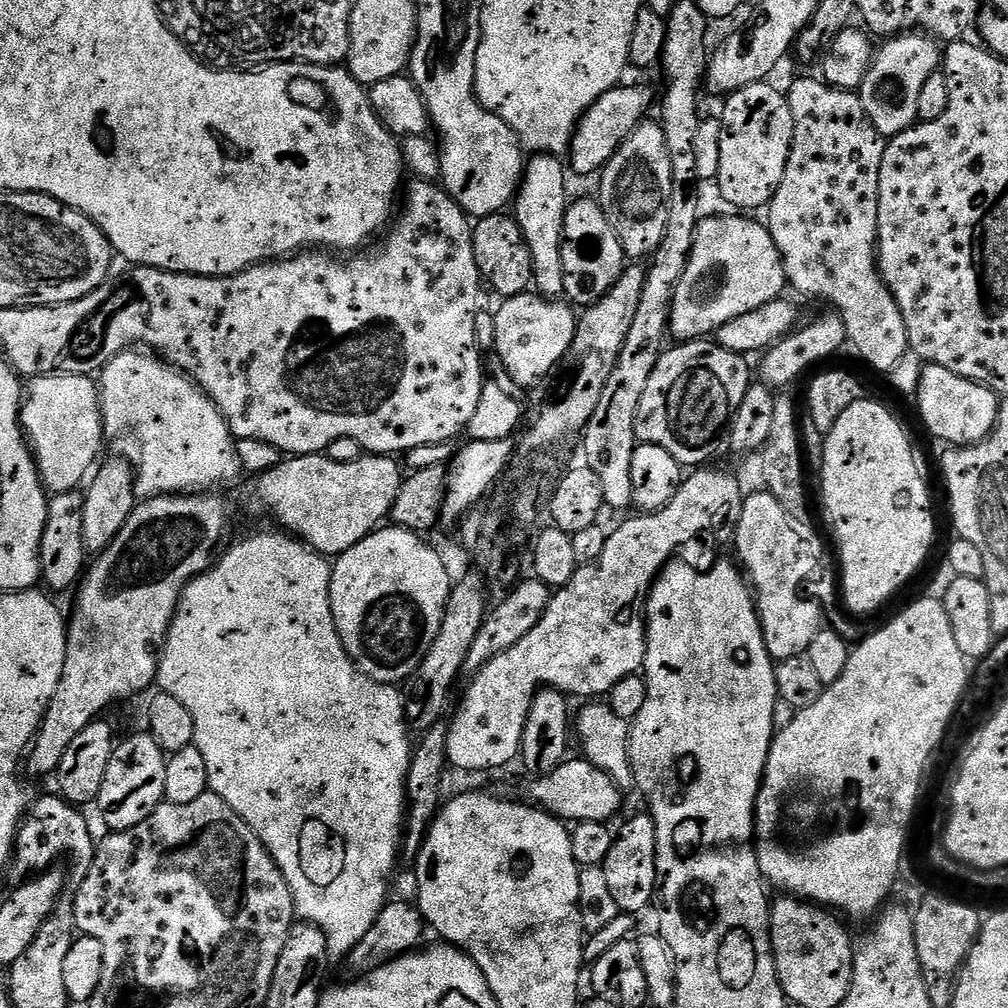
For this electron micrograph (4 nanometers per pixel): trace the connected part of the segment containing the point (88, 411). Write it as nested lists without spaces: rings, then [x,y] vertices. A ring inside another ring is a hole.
[[[57,374],[31,377],[29,384],[32,385],[29,388],[27,385],[26,395],[22,400],[20,423],[35,455],[36,467],[40,469],[40,477],[44,481],[45,489],[52,494],[79,489],[97,467],[101,459],[100,447],[106,443],[104,413],[100,411],[100,389],[97,381],[92,376]]]

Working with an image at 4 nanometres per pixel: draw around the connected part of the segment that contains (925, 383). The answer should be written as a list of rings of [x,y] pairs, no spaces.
[[[924,364],[920,385],[914,395],[920,407],[920,420],[924,428],[936,440],[945,440],[948,446],[977,444],[987,440],[1000,413],[1000,400],[995,392],[973,380],[962,378],[946,366]]]

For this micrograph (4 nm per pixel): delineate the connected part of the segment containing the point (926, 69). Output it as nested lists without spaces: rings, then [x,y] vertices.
[[[916,30],[885,39],[881,44],[884,45],[879,45],[858,95],[870,122],[881,136],[891,138],[917,123],[918,97],[922,95],[922,86],[926,86],[926,78],[941,67],[942,48],[933,37]]]

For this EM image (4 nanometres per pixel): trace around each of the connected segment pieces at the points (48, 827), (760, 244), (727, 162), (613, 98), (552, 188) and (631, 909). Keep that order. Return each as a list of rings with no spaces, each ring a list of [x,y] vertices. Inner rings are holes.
[[[53,794],[44,796],[41,800],[33,799],[20,822],[20,830],[16,833],[16,846],[10,861],[10,873],[13,881],[23,882],[33,874],[45,872],[53,867],[63,856],[72,859],[72,872],[76,878],[82,878],[88,873],[88,867],[96,853],[96,844],[92,840],[92,832],[88,829],[88,820],[81,809],[68,803],[63,796]]]
[[[705,215],[696,228],[688,265],[672,295],[670,332],[677,336],[677,341],[687,342],[711,337],[722,326],[726,326],[726,322],[742,318],[742,314],[750,314],[750,310],[758,310],[758,306],[769,304],[771,300],[779,300],[785,295],[784,262],[767,227],[761,221],[759,224],[756,220],[747,220],[744,217],[747,215],[732,215],[736,216]]]
[[[761,82],[751,84],[742,90],[731,93],[727,97],[728,100],[724,104],[724,113],[718,116],[720,125],[722,126],[722,166],[718,166],[718,174],[716,175],[715,183],[720,184],[720,192],[724,195],[724,200],[728,204],[733,204],[733,209],[748,210],[744,208],[760,208],[763,209],[774,198],[774,194],[778,190],[778,186],[782,182],[782,174],[786,174],[786,162],[790,158],[790,150],[792,149],[792,139],[794,138],[794,114],[790,114],[790,106],[788,105],[788,97],[783,91],[780,92],[772,85],[772,82]]]
[[[636,84],[633,88],[617,86],[602,94],[594,106],[590,106],[576,124],[576,133],[572,135],[570,168],[580,176],[595,177],[614,158],[614,154],[630,138],[630,134],[645,119],[648,107],[652,104],[652,92],[644,84]]]
[[[533,155],[525,163],[520,187],[514,197],[514,209],[516,208],[514,217],[532,255],[532,284],[539,295],[549,298],[564,296],[562,246],[564,245],[564,215],[570,203],[564,168],[566,172],[565,161],[559,156]]]
[[[643,814],[644,816],[632,816],[628,821],[625,822],[624,825],[621,826],[620,832],[615,833],[614,839],[612,841],[612,845],[610,846],[610,854],[607,858],[605,858],[602,869],[605,872],[607,885],[610,886],[611,897],[614,898],[614,902],[617,903],[619,911],[624,914],[640,914],[640,911],[643,910],[644,907],[647,906],[648,903],[653,903],[654,897],[658,892],[658,885],[656,883],[656,823],[652,820],[651,815]]]

